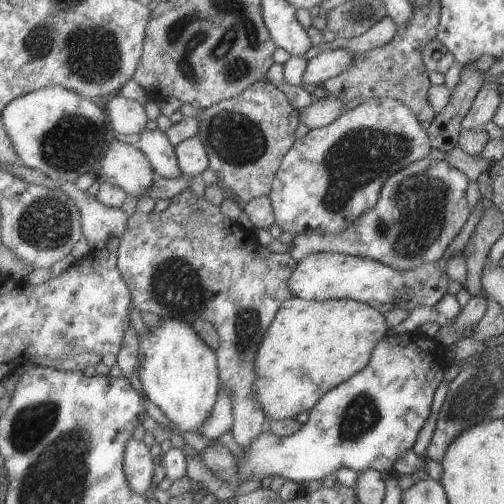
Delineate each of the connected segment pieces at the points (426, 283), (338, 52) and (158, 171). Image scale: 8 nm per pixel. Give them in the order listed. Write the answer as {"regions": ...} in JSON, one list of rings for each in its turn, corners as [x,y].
{"regions":[[[[315,252],[307,254],[305,258],[299,258],[295,261],[295,269],[287,280],[287,290],[293,297],[307,300],[307,302],[317,302],[327,299],[352,299],[377,310],[385,315],[387,312],[395,309],[412,311],[417,306],[429,306],[431,308],[446,294],[447,284],[450,282],[444,270],[441,270],[441,260],[429,262],[425,266],[417,266],[413,270],[393,270],[377,260],[369,258],[359,258],[353,255],[342,253]]],[[[327,47],[315,58],[307,61],[303,77],[301,78],[302,84],[321,85],[325,80],[343,73],[345,68],[351,66],[352,52],[347,52],[343,48],[335,48],[335,50]]],[[[144,129],[139,134],[139,141],[135,147],[147,158],[155,175],[165,179],[181,176],[174,147],[169,143],[164,132],[158,129]]]]}

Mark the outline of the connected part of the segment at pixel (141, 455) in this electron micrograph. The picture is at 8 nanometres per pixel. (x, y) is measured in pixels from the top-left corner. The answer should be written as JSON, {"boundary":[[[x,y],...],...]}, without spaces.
{"boundary":[[[129,438],[125,442],[122,466],[131,492],[146,494],[154,488],[151,482],[153,480],[153,462],[149,449],[141,440]]]}

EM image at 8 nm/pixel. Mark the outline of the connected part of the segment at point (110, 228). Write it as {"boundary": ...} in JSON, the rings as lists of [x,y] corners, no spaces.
{"boundary":[[[61,183],[56,186],[75,204],[79,210],[82,237],[85,238],[89,251],[106,248],[111,238],[119,239],[125,231],[127,214],[120,208],[107,207],[95,196],[79,190],[73,183]]]}

